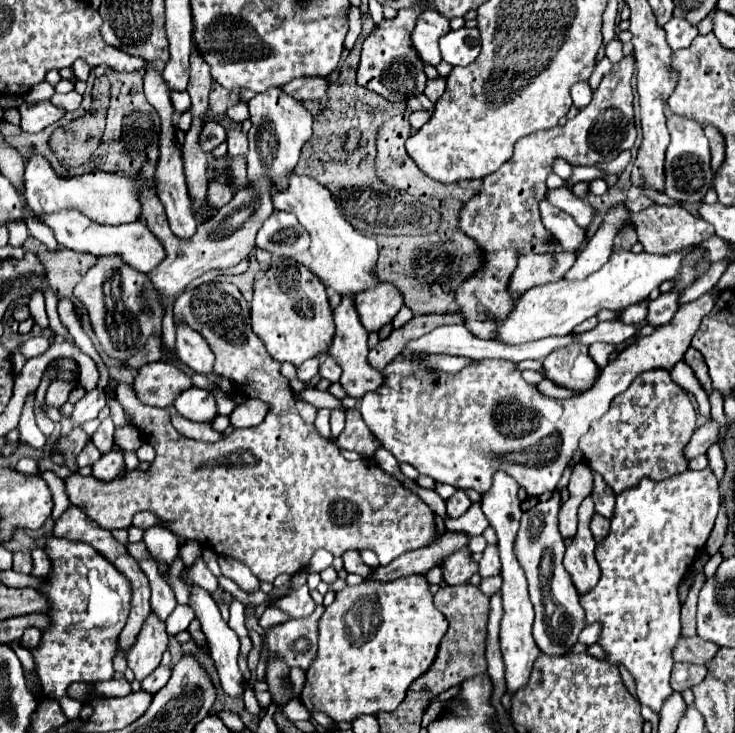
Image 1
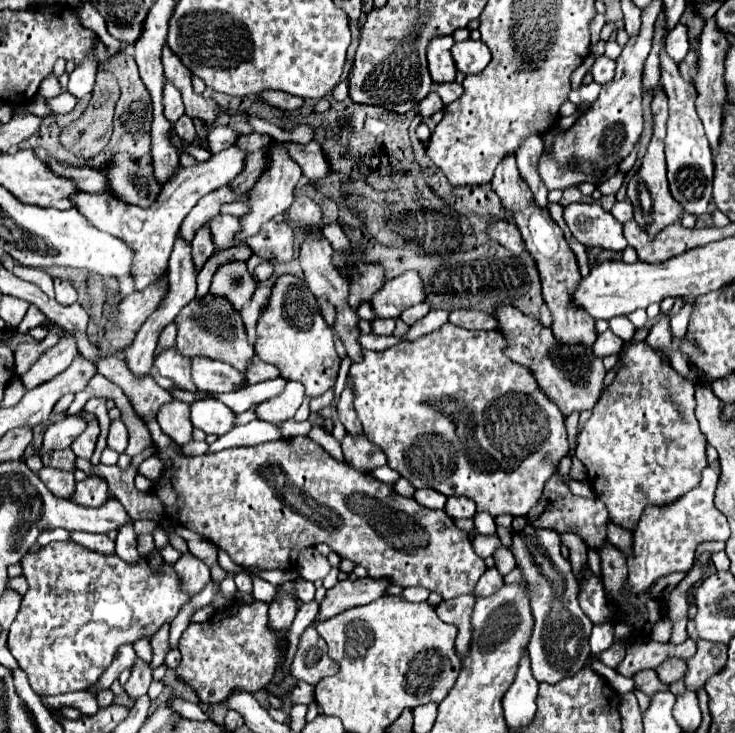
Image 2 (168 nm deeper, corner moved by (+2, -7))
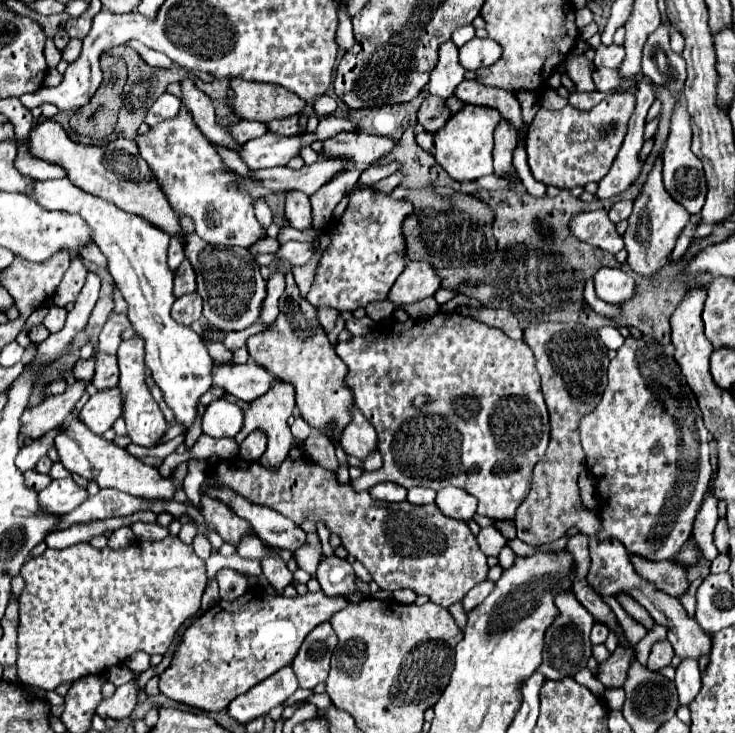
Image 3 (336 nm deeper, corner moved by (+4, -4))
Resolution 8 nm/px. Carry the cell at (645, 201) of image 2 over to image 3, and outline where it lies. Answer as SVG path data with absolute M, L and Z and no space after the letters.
M658 155L640 195L634 199L634 209L632 215L628 217L628 229L622 235L628 251L628 265L640 275L652 275L654 271L658 271L668 261L676 245L676 239L680 231L686 227L688 219L688 211L682 209L680 203L672 201L672 197L662 185L662 157Z

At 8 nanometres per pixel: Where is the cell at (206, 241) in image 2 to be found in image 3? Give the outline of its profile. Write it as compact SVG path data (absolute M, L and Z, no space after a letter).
M182 261L182 265L176 269L176 277L174 277L174 295L186 295L190 291L196 289L196 273L194 267L190 265L190 261Z

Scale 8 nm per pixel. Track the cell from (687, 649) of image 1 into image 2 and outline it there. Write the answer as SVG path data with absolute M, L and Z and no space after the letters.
M650 638L630 640L626 646L626 658L622 664L618 664L616 672L626 678L632 678L634 672L640 672L646 668L658 668L658 664L662 664L664 658L668 658L668 656L678 656L682 660L688 660L690 656L694 656L694 652L696 652L696 642L690 638L678 646L674 646L670 642L660 644Z

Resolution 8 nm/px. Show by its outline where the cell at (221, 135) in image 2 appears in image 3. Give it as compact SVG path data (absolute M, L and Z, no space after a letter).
M238 121L236 125L230 125L226 127L226 131L230 133L230 137L236 141L236 143L242 143L242 141L250 141L250 139L256 139L260 135L266 133L266 123L260 123L260 121Z

